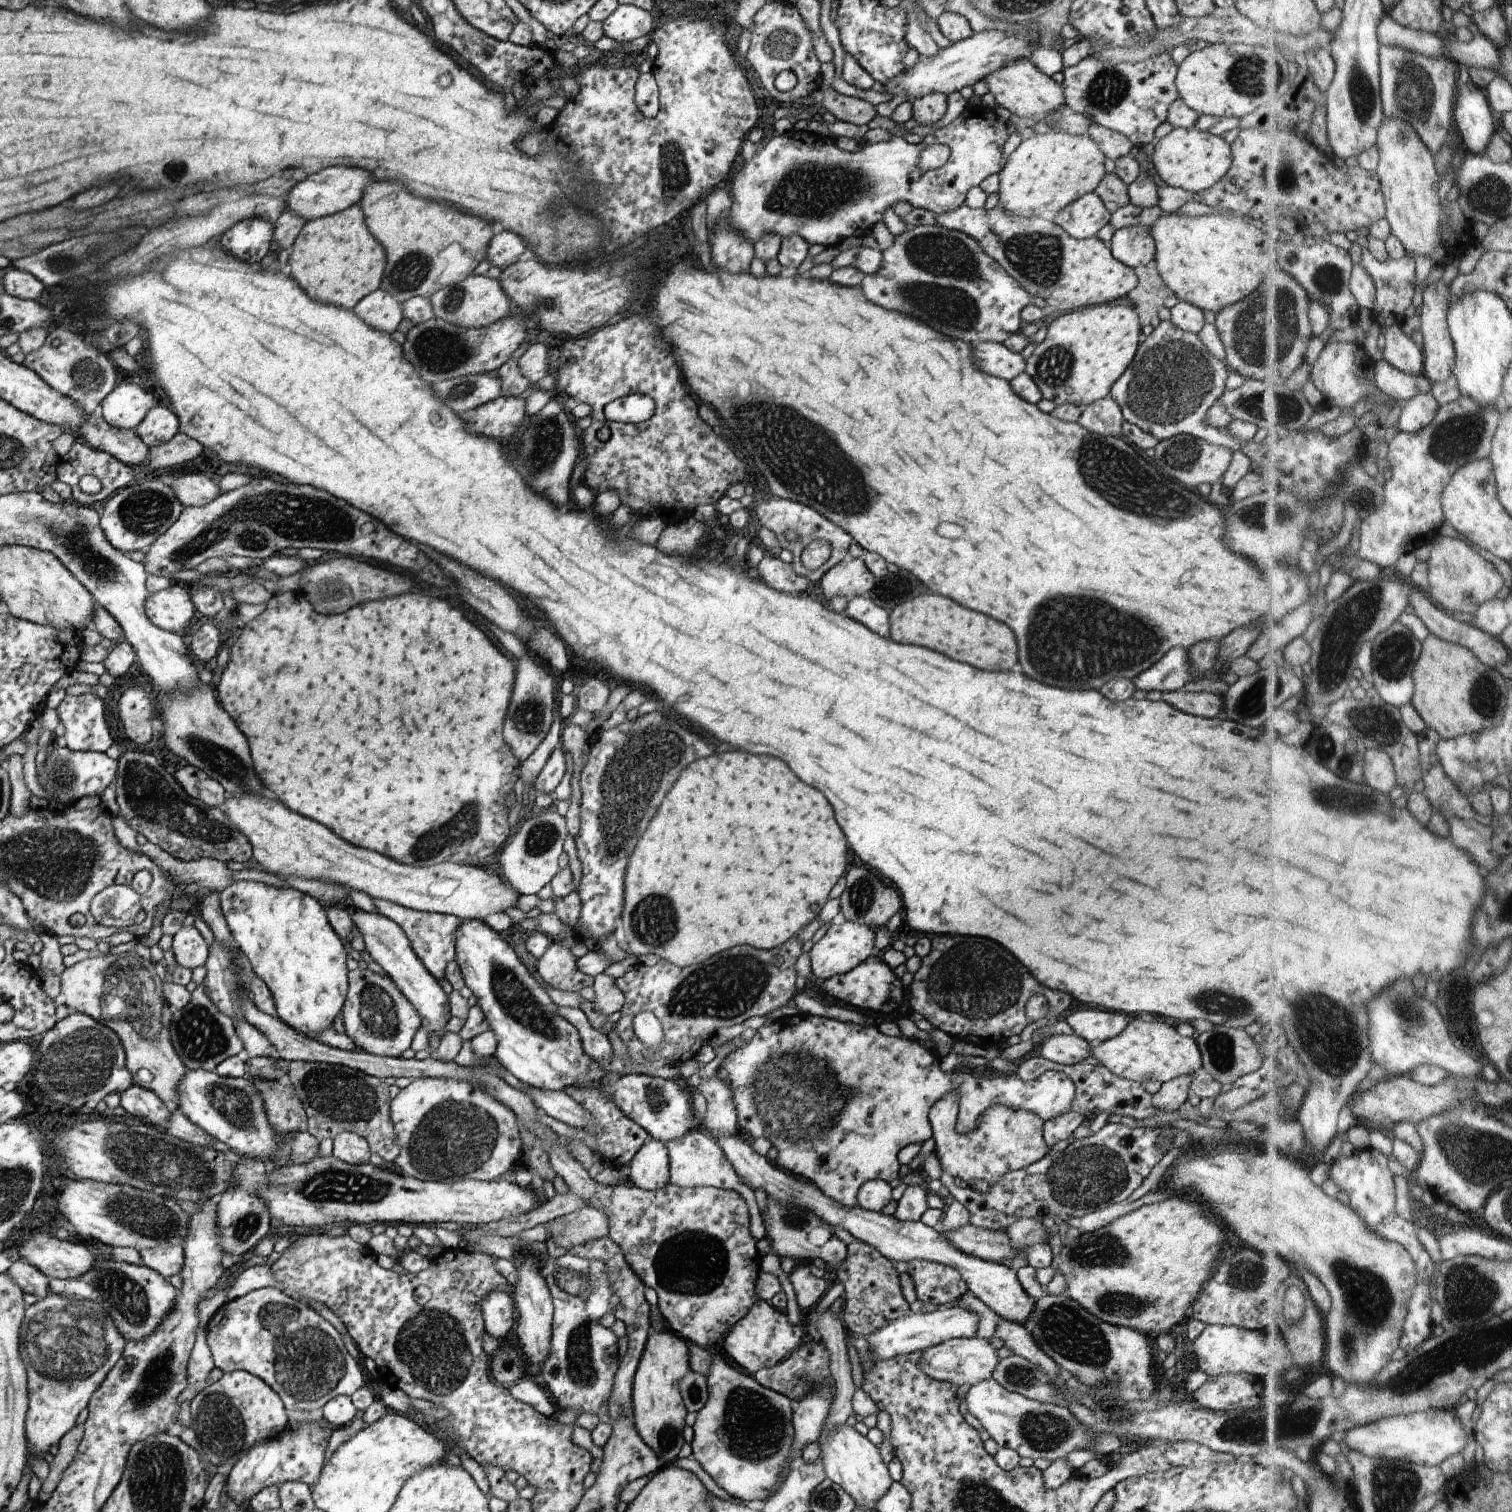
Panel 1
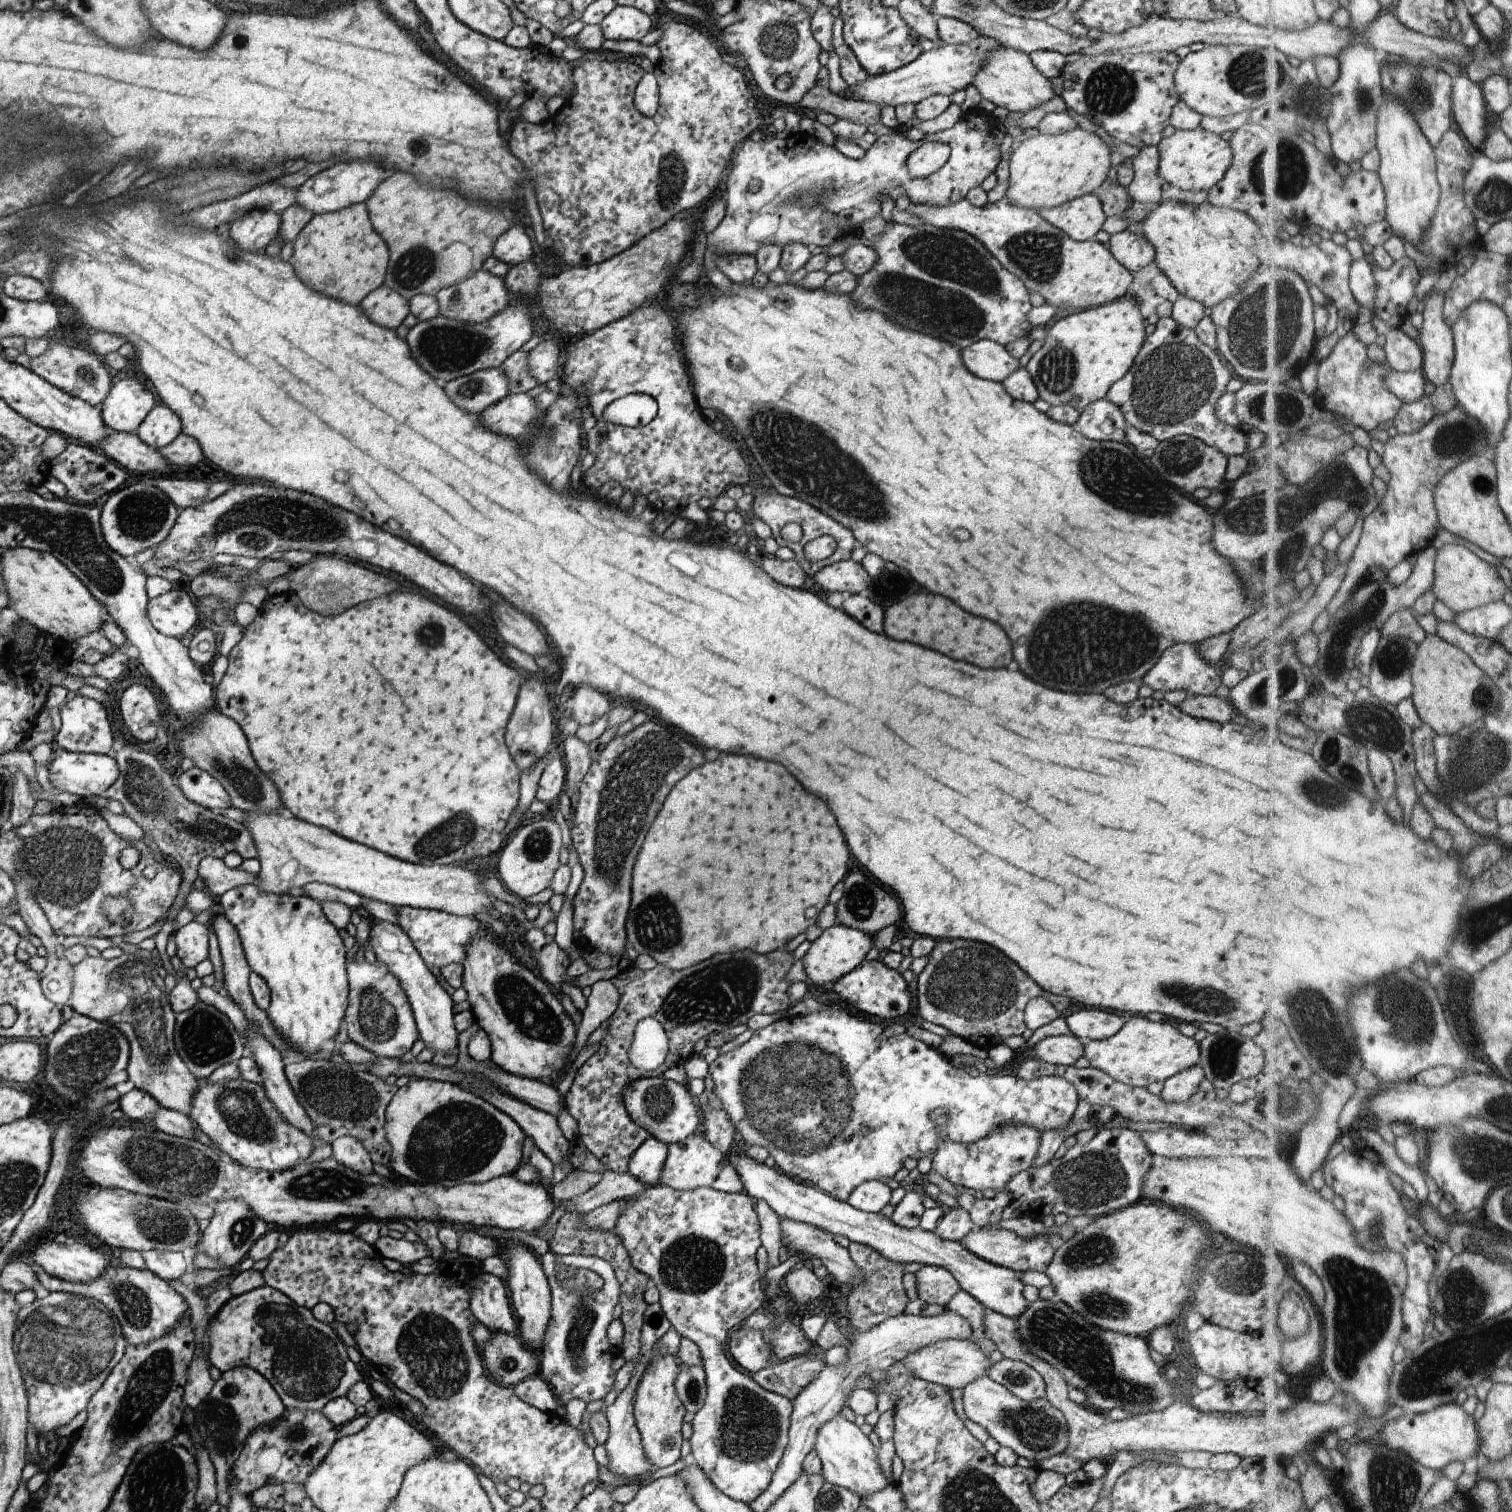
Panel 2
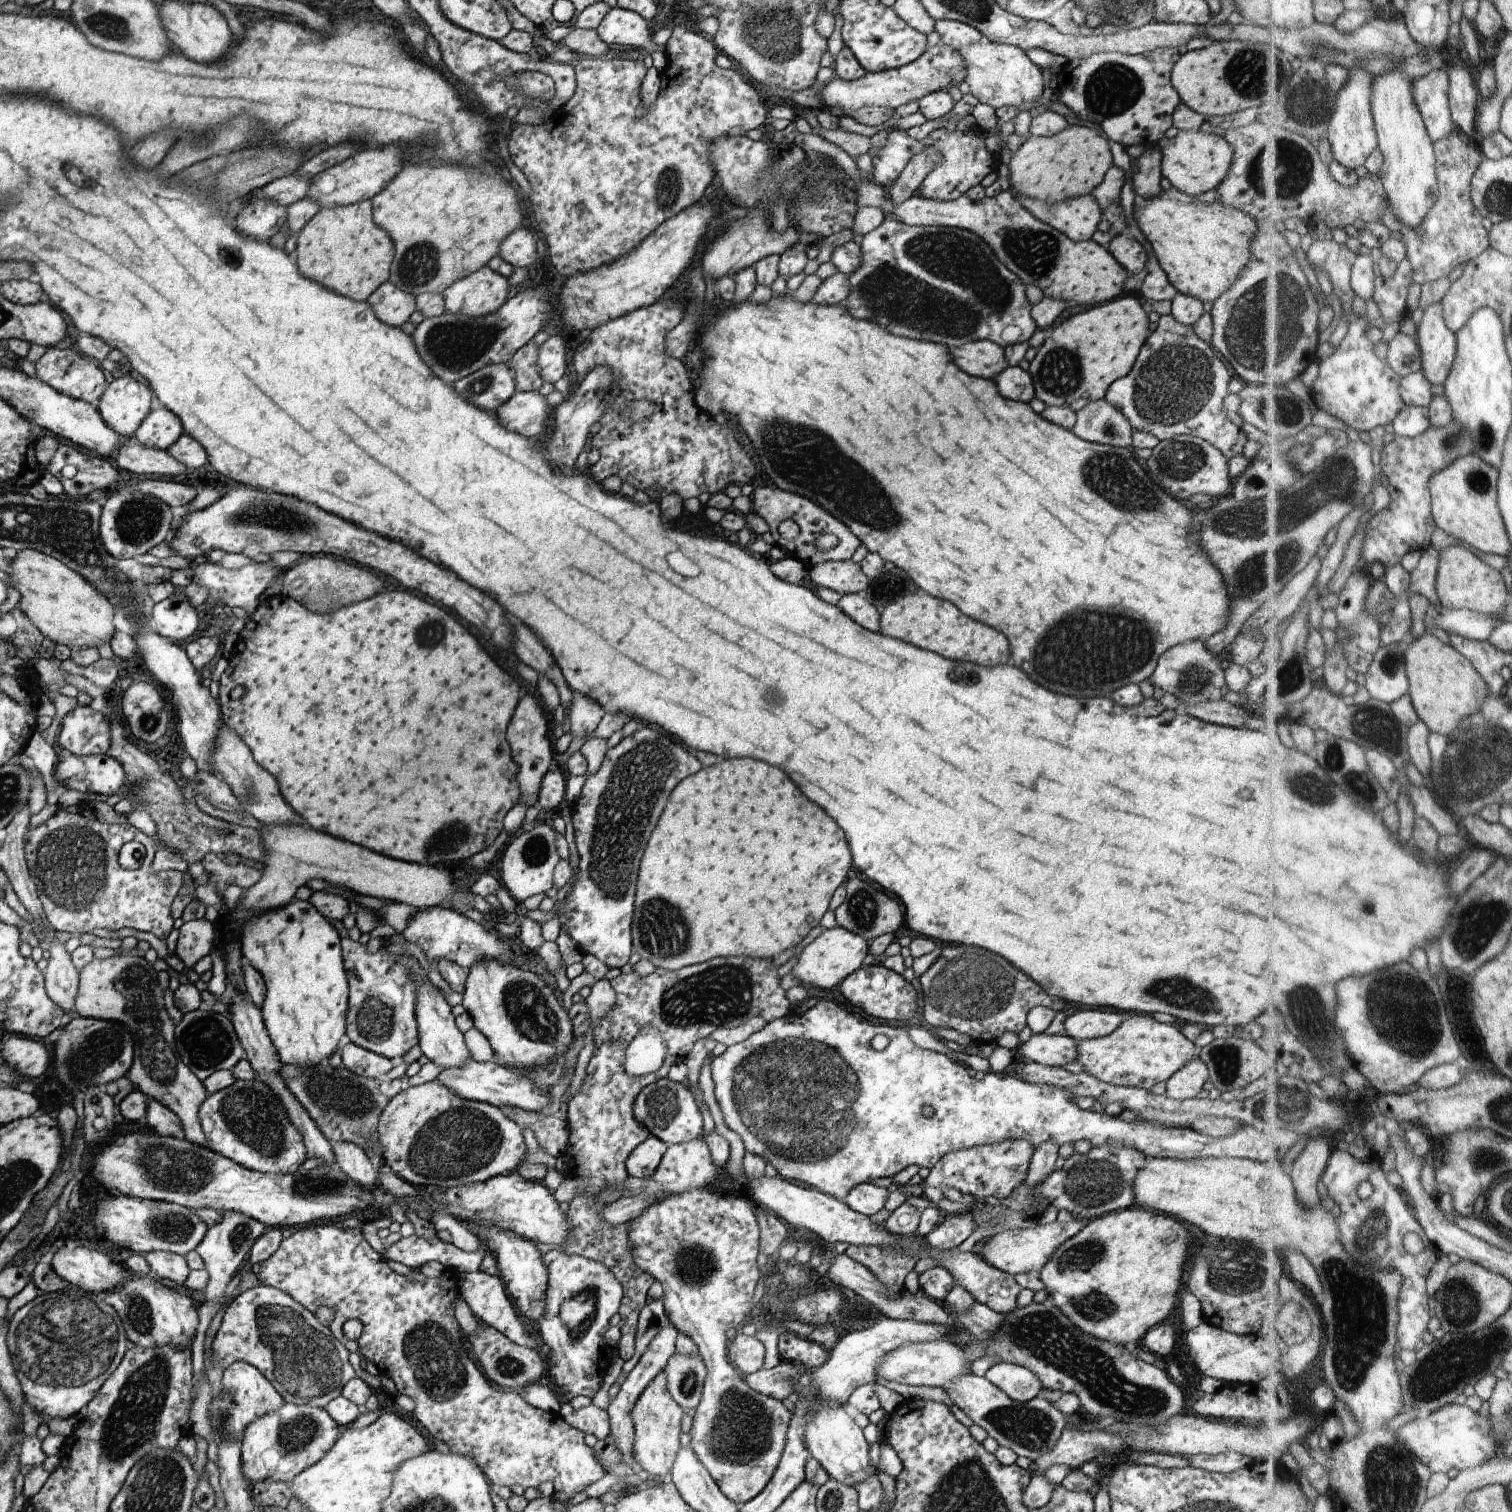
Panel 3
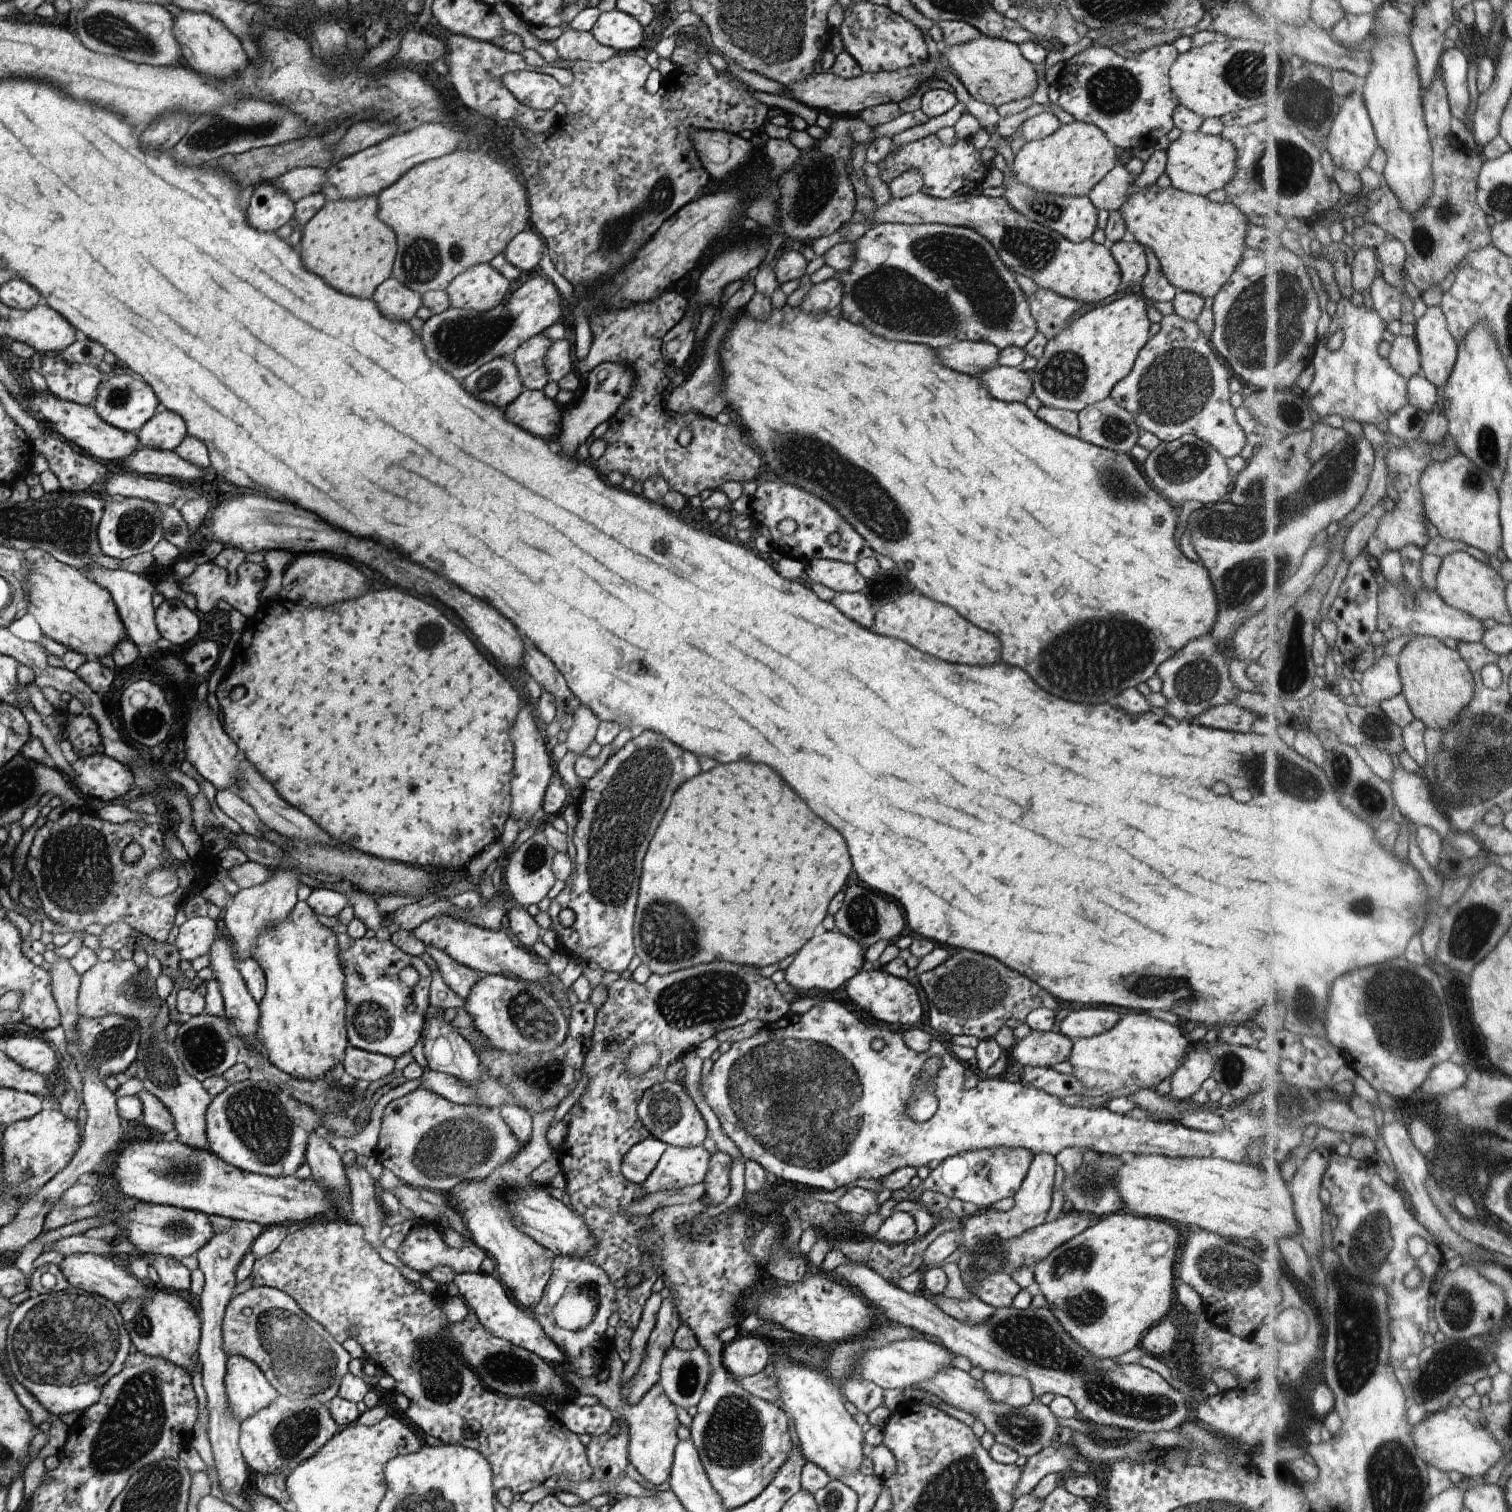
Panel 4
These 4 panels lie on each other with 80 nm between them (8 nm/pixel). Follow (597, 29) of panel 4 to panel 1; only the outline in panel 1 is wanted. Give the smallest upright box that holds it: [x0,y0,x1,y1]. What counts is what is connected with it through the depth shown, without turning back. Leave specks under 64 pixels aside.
[603,5,654,42]

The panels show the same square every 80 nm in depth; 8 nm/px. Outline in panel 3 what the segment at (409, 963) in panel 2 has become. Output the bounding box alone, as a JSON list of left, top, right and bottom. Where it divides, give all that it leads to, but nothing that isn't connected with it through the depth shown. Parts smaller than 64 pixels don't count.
[418,979,471,1068]

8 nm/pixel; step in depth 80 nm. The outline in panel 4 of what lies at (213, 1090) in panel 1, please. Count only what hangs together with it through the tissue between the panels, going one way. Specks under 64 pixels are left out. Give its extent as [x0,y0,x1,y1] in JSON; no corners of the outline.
[205,1079,324,1177]

